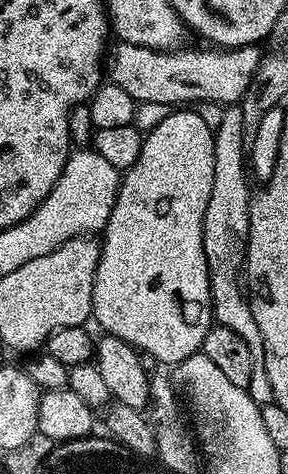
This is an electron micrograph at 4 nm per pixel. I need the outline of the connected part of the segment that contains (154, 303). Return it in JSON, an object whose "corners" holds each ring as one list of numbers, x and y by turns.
{"corners":[[187,107,173,111,144,136,141,155,137,155,137,163,122,174,113,211,101,231,91,304,93,321,103,328,104,334,121,339,136,351,147,352,164,361,167,367,174,367,189,355,200,352,205,335,213,327,203,220,213,191,214,150,214,132,199,112]]}

